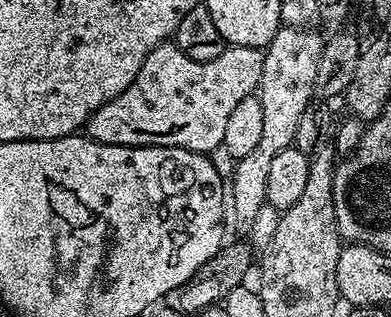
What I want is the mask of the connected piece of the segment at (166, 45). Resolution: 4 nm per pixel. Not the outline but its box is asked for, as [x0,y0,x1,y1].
[86,40,263,155]

